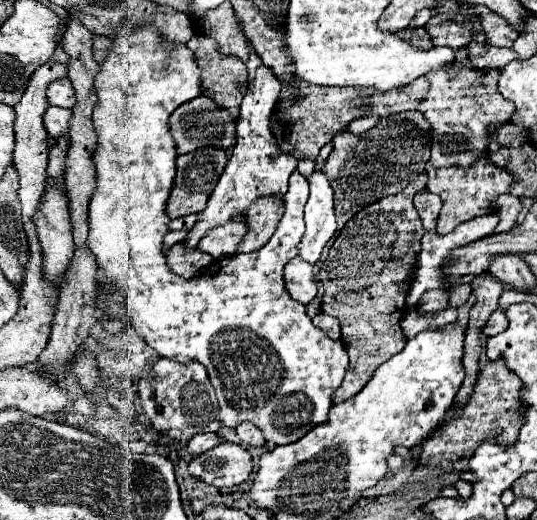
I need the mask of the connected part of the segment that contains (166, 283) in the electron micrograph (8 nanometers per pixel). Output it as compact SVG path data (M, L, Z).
M127 23L121 29L94 81L99 103L92 120L99 141L93 153L97 187L89 201L87 245L103 271L103 287L111 293L125 295L135 331L157 355L183 363L195 359L205 365L217 393L219 415L225 427L237 427L249 421L263 431L269 445L293 443L327 421L329 409L333 407L333 393L341 385L349 363L343 343L331 341L317 329L311 317L307 317L305 305L293 301L283 283L283 267L297 255L297 243L305 231L303 207L307 203L309 183L297 171L291 173L289 191L283 199L285 215L263 249L213 261L211 267L191 279L171 273L161 253L163 237L169 233L171 223L165 207L173 189L177 159L177 147L169 133L169 115L187 99L201 95L199 69L193 53L185 45L163 45L155 27L143 27L143 31L133 31L131 27L133 25Z

